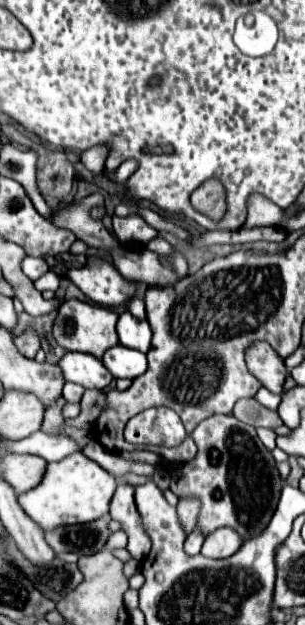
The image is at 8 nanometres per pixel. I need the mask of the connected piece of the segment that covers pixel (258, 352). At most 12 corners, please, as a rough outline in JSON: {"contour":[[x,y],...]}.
{"contour":[[268,343],[250,349],[248,369],[282,393],[288,369]]}

